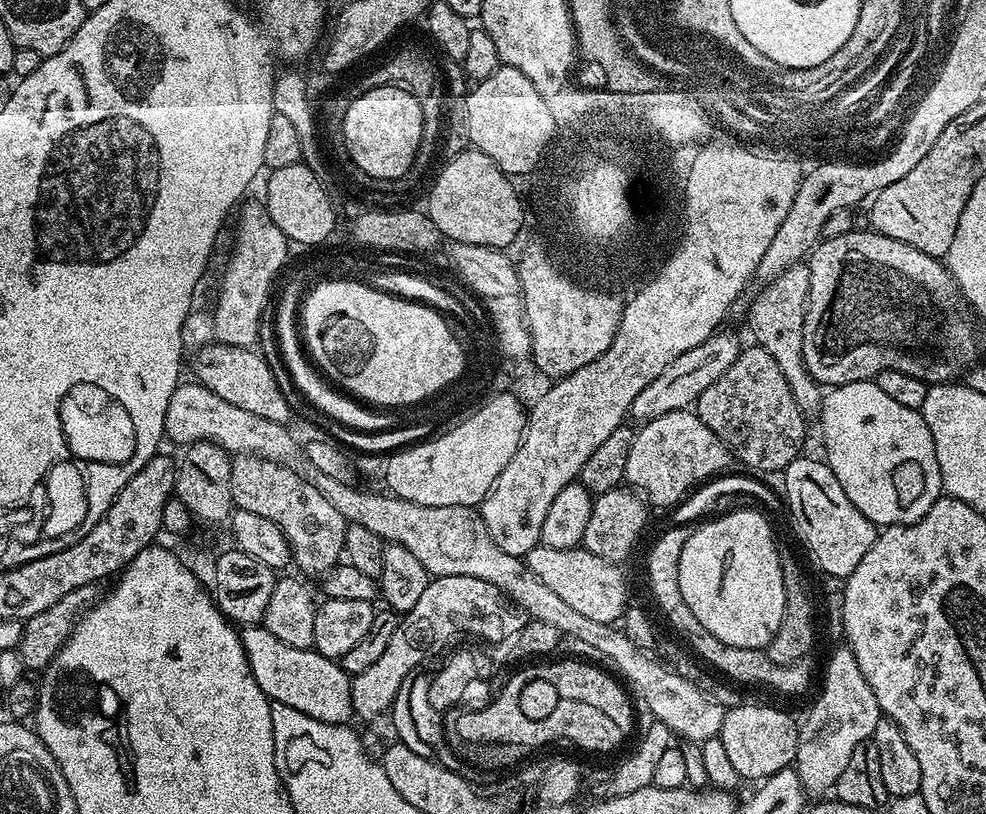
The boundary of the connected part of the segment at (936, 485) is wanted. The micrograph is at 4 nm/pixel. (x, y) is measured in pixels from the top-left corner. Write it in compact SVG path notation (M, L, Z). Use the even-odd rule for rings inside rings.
M863 380L862 382L850 382L849 384L837 384L829 387L823 393L818 409L819 416L820 428L824 431L824 448L828 451L826 462L831 466L834 478L838 478L838 482L842 482L842 490L846 490L846 498L850 498L850 502L854 502L854 506L858 506L858 510L862 510L862 514L871 524L877 526L913 524L921 520L930 510L930 506L934 506L934 502L940 499L942 495L942 474L938 470L934 438L930 434L930 426L926 426L924 415L917 409L910 406L901 406L899 402L894 402L894 398L890 398L882 390L878 390L875 380Z

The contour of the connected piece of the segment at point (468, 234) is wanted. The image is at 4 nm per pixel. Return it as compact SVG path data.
M460 150L456 157L441 170L432 184L432 193L428 196L426 213L434 222L434 226L440 231L441 237L458 243L470 242L487 248L507 249L507 244L515 245L520 232L520 220L522 213L515 206L521 193L512 184L513 181L497 166L486 154L475 150Z

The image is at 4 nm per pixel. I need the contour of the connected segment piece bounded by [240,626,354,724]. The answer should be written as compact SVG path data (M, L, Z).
M248 626L240 632L248 665L254 674L254 682L262 686L273 704L290 706L318 718L318 722L348 724L353 719L352 676L348 675L335 660L318 654L316 649L286 646L286 642L274 638L270 630L262 626Z

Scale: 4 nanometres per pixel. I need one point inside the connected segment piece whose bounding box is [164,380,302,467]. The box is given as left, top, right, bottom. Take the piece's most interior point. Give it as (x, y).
(195, 413)

